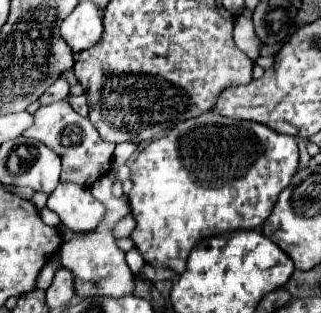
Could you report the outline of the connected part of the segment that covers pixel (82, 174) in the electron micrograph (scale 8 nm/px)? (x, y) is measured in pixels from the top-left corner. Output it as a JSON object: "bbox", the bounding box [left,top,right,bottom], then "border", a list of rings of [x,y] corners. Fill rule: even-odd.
{"bbox":[23,99,115,187],"border":[[[67,99],[51,105],[41,105],[33,115],[33,125],[23,133],[23,137],[39,139],[43,145],[47,145],[51,151],[55,151],[61,157],[61,163],[63,163],[61,181],[91,187],[111,167],[115,145],[103,141],[97,129],[91,125],[91,121],[75,113]]]}

